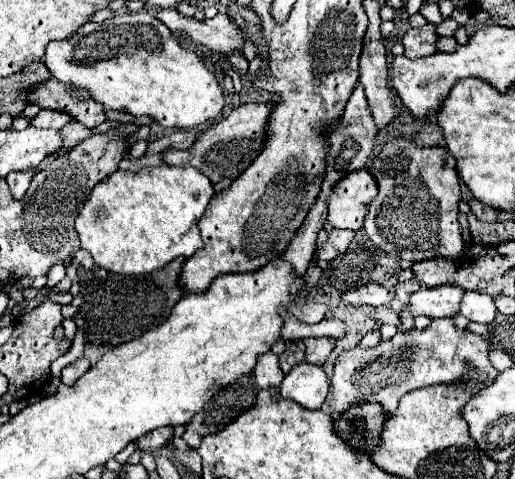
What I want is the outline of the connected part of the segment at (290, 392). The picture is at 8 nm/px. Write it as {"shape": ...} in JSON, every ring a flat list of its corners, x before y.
{"shape":[[301,362,281,382,281,396,301,404,307,410,319,410,327,398,329,382,323,366]]}

